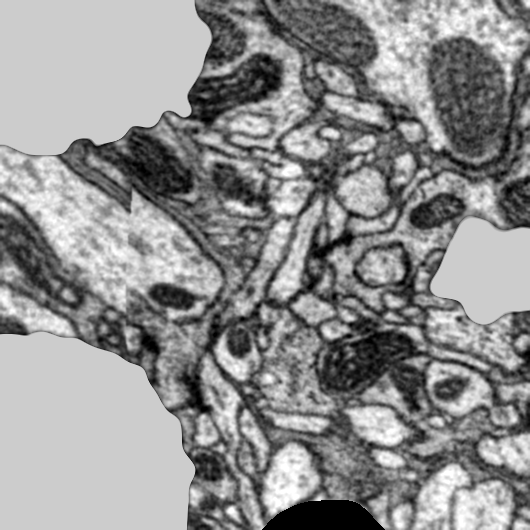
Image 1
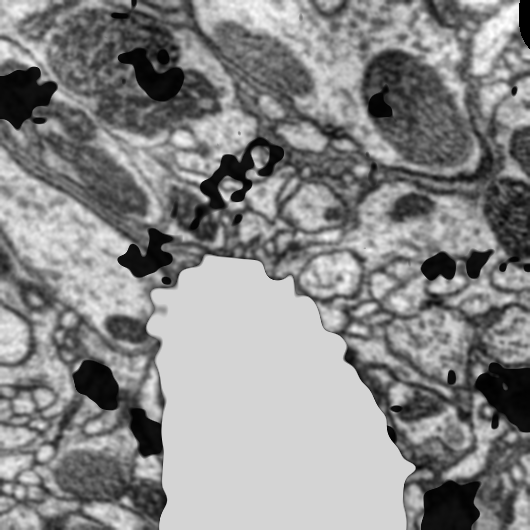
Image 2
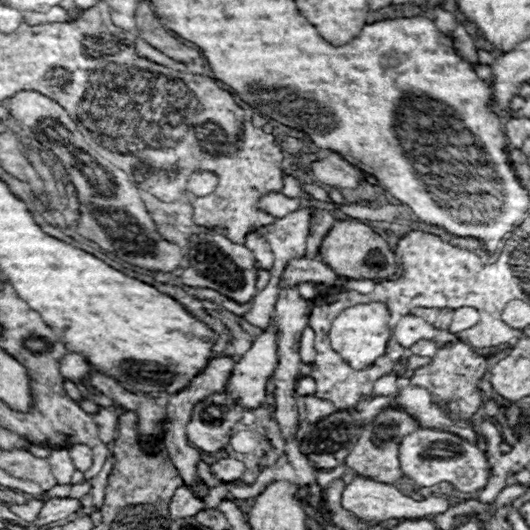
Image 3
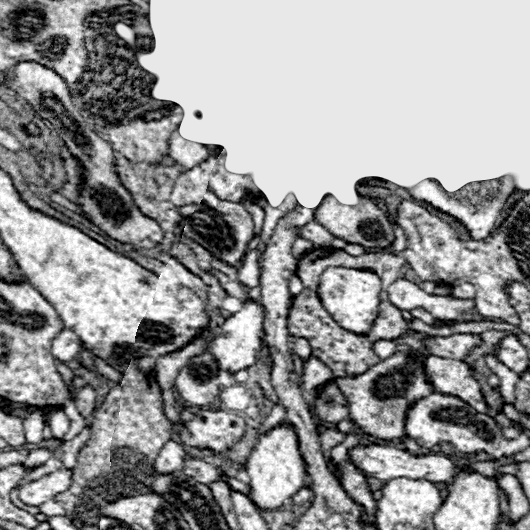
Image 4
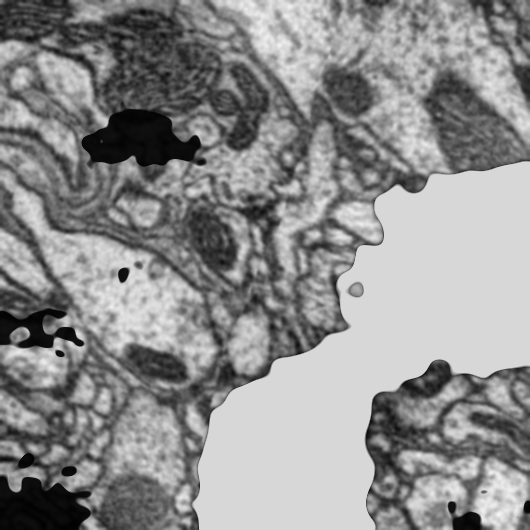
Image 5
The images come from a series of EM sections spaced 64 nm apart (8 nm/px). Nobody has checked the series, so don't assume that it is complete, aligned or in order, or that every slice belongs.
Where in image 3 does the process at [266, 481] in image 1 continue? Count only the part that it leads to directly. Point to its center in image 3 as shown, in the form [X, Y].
[277, 521]

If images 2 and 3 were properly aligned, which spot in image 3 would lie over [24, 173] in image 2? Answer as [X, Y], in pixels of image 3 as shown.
[46, 233]

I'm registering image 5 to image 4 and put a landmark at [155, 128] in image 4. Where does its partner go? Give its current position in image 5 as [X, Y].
[176, 121]

